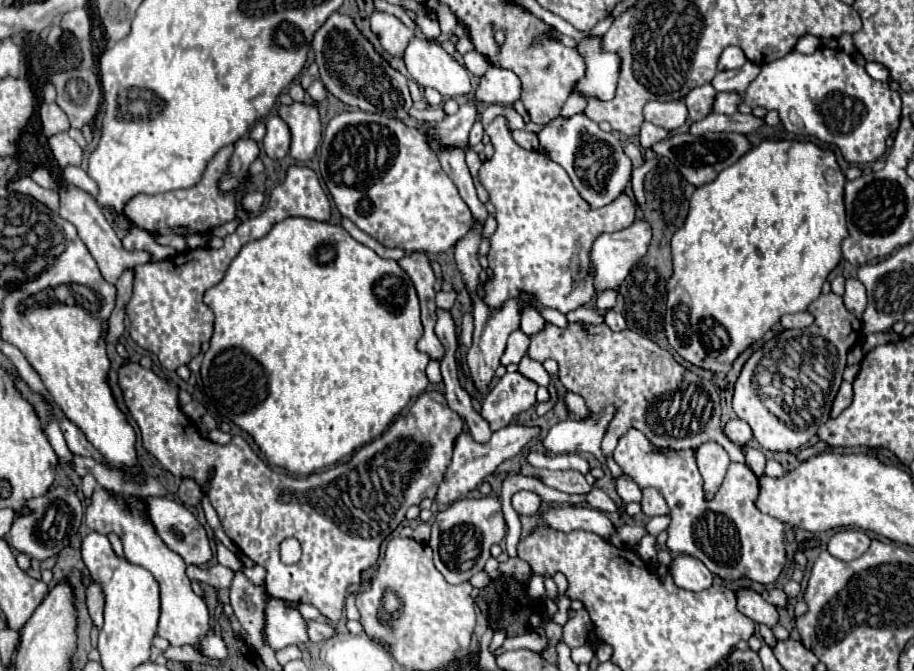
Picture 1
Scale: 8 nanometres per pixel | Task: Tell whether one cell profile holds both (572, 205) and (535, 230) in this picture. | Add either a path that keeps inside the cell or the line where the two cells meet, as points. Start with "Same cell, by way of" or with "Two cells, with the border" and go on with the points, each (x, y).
Same cell, by way of (553, 218)

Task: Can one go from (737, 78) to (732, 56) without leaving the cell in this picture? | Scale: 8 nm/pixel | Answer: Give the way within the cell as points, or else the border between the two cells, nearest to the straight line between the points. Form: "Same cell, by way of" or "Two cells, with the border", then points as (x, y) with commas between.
Two cells, with the border (717, 72), (740, 68), (742, 67), (742, 65), (744, 65), (744, 63), (747, 63), (748, 61)

